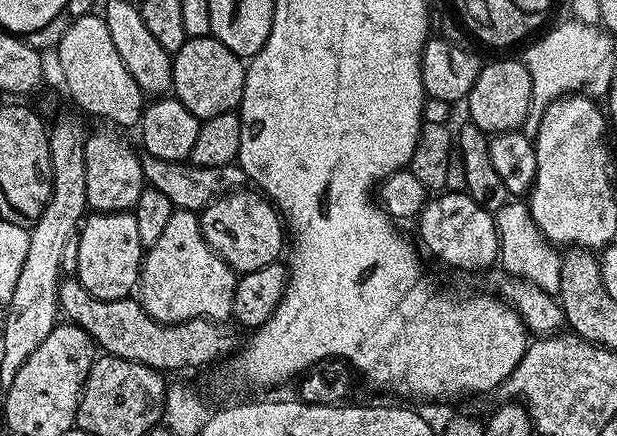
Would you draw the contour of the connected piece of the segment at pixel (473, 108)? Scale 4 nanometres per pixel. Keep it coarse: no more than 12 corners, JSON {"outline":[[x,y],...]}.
{"outline":[[526,61],[482,67],[465,99],[488,136],[522,127],[533,84]]}

